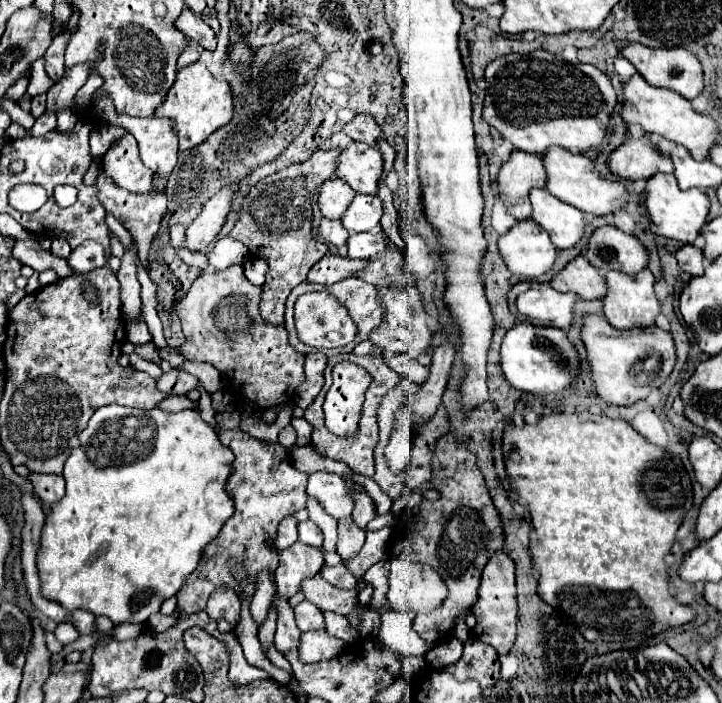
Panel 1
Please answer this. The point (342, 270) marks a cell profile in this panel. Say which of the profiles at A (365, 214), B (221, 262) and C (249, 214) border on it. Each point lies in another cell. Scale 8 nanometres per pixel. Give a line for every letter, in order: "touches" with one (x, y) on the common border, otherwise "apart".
A: apart
B: apart
C: touches (316, 262)

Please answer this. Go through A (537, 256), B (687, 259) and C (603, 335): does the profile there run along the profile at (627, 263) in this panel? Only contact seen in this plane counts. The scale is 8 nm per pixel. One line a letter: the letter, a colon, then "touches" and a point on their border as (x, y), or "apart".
A: apart
B: apart
C: apart

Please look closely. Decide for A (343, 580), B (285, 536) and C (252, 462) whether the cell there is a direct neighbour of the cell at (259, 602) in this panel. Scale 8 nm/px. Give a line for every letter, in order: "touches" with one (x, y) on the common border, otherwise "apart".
A: apart
B: apart
C: touches (259, 572)

